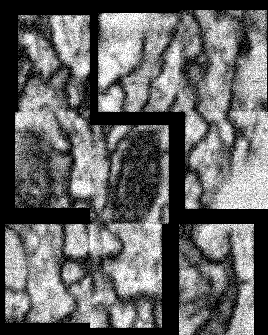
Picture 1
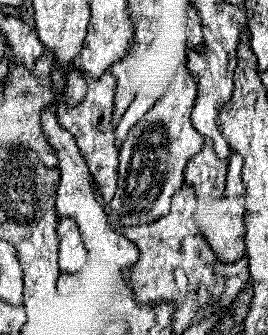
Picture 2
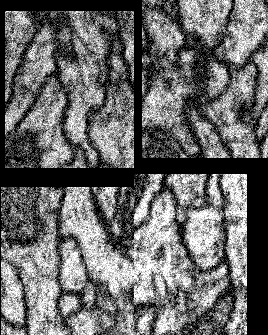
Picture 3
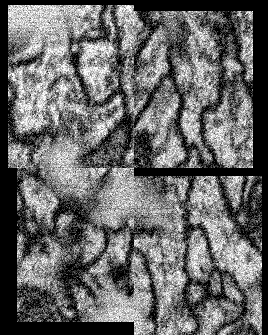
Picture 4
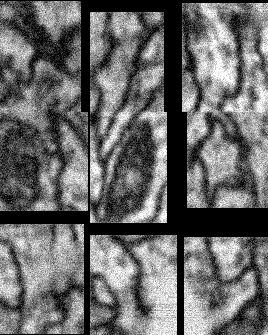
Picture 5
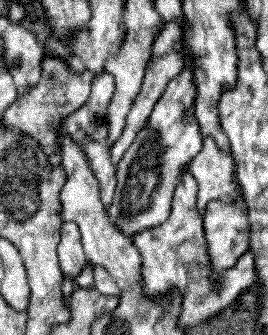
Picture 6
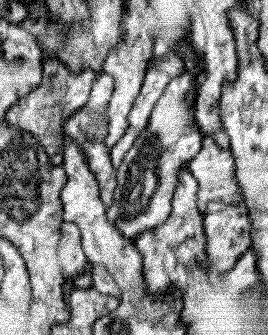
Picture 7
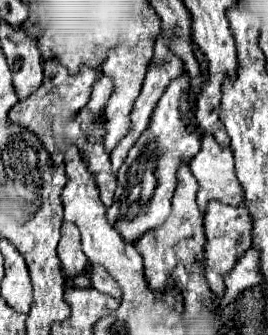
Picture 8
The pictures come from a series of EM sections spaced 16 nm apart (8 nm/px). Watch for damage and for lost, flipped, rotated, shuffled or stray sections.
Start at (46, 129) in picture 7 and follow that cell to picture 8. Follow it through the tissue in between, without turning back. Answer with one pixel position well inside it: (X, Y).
(46, 111)

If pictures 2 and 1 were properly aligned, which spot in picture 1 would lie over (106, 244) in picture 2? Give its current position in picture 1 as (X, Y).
(90, 236)

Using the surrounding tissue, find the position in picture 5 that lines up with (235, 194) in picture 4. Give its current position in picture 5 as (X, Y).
(95, 185)

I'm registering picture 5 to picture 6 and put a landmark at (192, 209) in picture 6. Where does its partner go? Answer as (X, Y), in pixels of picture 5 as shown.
(200, 194)

